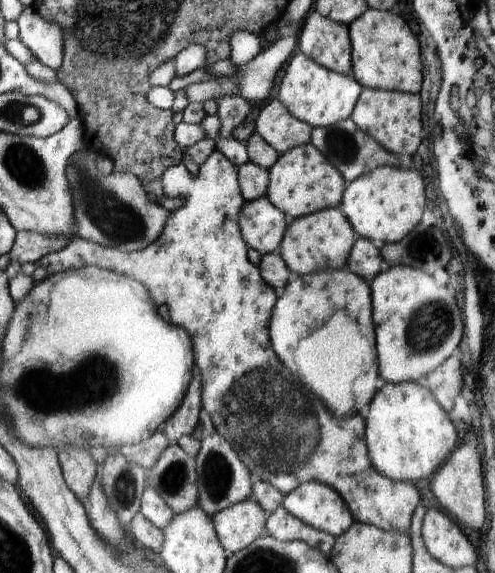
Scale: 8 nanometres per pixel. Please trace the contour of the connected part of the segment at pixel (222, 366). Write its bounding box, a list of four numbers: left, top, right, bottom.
[34,149,419,532]

